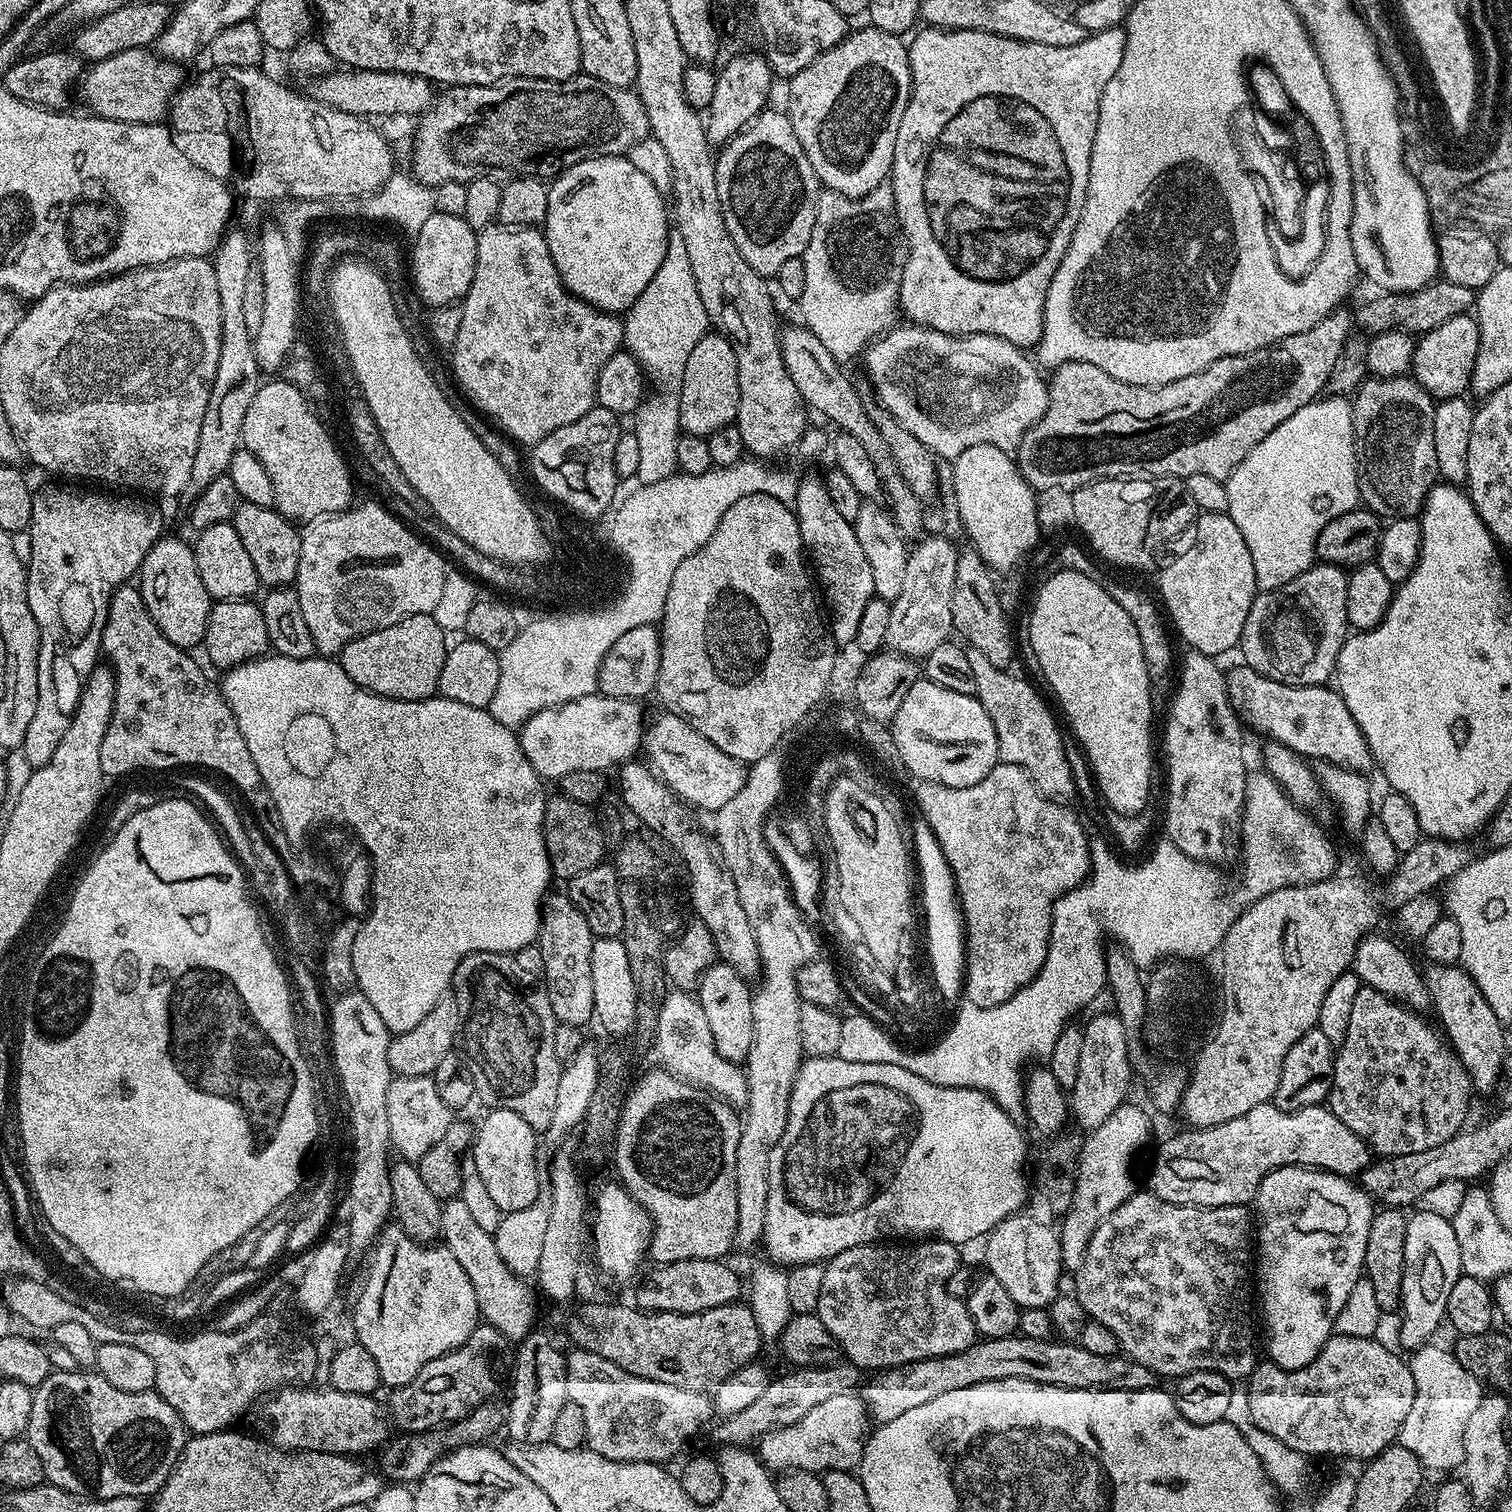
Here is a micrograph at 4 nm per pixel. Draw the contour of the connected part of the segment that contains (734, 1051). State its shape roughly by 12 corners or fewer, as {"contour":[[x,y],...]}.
{"contour":[[723,962],[698,999],[722,1058],[743,1065],[754,1038],[753,989]]}

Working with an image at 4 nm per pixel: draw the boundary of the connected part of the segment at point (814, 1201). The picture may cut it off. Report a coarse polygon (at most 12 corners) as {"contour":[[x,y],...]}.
{"contour":[[805,1059],[770,1154],[781,1266],[957,1246],[1028,1200],[981,1088]]}

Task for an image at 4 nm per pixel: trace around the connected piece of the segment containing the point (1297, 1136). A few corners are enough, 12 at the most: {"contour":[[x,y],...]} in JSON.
{"contour":[[1327,1106],[1172,1136],[1147,1187],[1248,1206],[1279,1168],[1359,1177],[1370,1149]]}

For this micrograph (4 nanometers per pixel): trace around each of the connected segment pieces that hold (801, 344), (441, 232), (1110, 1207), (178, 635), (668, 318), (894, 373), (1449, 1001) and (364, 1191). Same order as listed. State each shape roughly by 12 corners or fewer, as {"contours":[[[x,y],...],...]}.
{"contours":[[[785,327],[780,353],[805,405],[862,442],[905,537],[922,506],[844,377],[808,328]],[[434,211],[410,248],[410,280],[425,305],[470,290],[476,233]],[[1133,1102],[1087,1133],[1058,1233],[1082,1266],[1094,1230],[1138,1191],[1152,1124]],[[157,540],[138,591],[174,646],[204,643],[214,601],[193,545]],[[686,242],[623,317],[623,347],[649,381],[680,391],[710,332]],[[885,331],[877,401],[955,461],[1015,453],[1048,409],[1029,353],[990,334]],[[1463,967],[1424,981],[1447,1043],[1477,1093],[1504,1070],[1505,1021]],[[359,990],[330,1010],[330,1060],[348,1103],[353,1249],[392,1211],[386,1022]]]}

